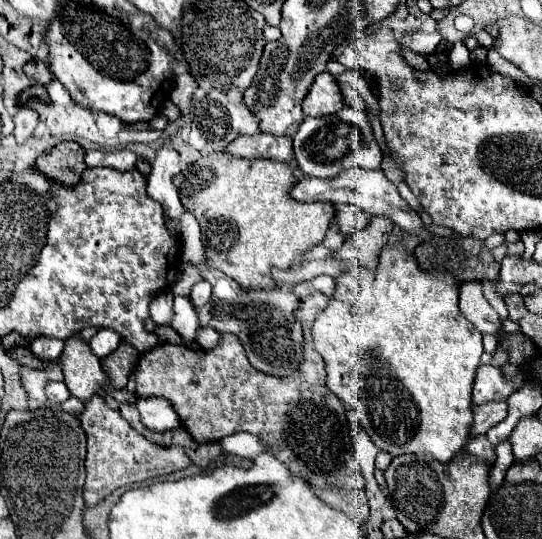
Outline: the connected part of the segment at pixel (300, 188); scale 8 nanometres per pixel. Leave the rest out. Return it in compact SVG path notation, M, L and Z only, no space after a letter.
M353 167L347 173L341 173L339 177L331 179L315 179L315 177L303 177L299 181L295 181L295 185L291 187L289 197L293 201L303 201L303 203L315 203L315 201L329 201L329 203L351 203L361 207L367 215L371 217L389 217L393 221L393 225L397 225L399 229L415 235L419 241L429 241L431 233L425 229L421 217L409 209L409 205L399 197L395 185L383 175L381 169L377 171L367 171L367 169L359 169Z

